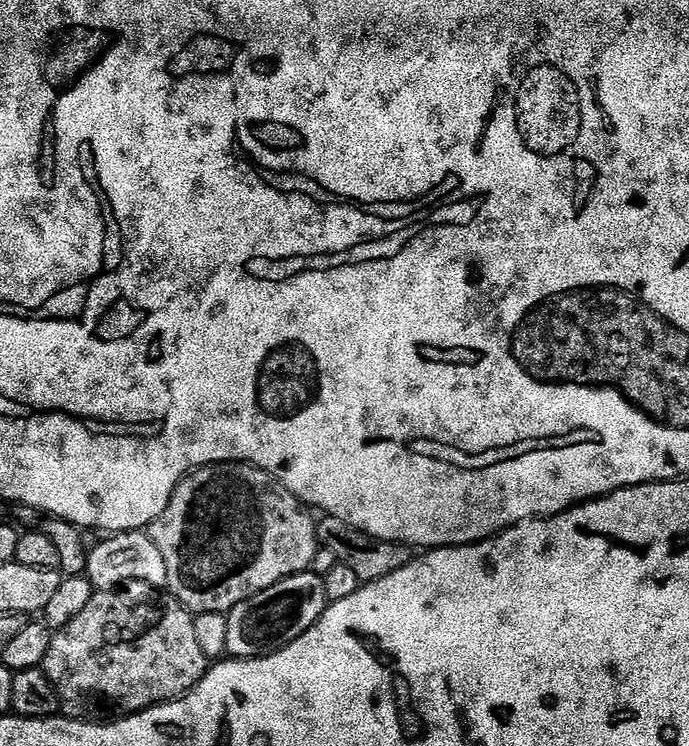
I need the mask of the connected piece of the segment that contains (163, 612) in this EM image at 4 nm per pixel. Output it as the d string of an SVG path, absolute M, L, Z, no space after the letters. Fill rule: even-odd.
M93 591L90 602L74 622L70 622L65 628L57 628L53 631L50 650L46 650L46 658L42 665L46 678L54 686L54 690L60 699L60 712L70 720L83 720L85 722L111 722L119 720L125 716L132 716L135 712L145 712L147 708L153 708L156 704L168 704L172 700L179 700L195 688L200 679L206 675L210 667L210 661L206 654L202 654L202 649L198 647L198 642L194 638L193 613L189 612L183 604L171 602L165 608L155 608L152 604L127 604L122 597L116 596L115 591L101 592Z

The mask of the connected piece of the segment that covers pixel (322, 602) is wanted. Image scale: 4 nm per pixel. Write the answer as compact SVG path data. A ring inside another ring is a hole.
M309 570L282 578L282 582L274 582L270 590L262 590L262 594L246 598L246 602L238 602L238 606L227 612L226 653L238 660L260 660L274 654L306 634L306 630L322 618L329 603L324 577L317 572Z

